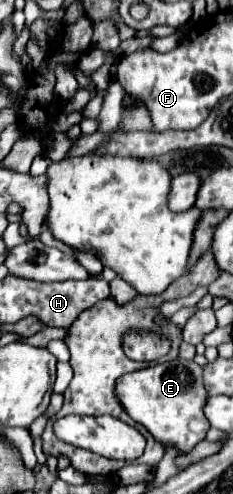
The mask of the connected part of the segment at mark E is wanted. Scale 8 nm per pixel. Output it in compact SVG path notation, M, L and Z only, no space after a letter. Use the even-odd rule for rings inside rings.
M173 359L157 363L139 371L131 371L117 379L115 395L125 413L149 429L159 443L173 443L181 451L191 451L209 431L209 421L201 415L201 407L207 399L203 389L203 367L195 361Z

